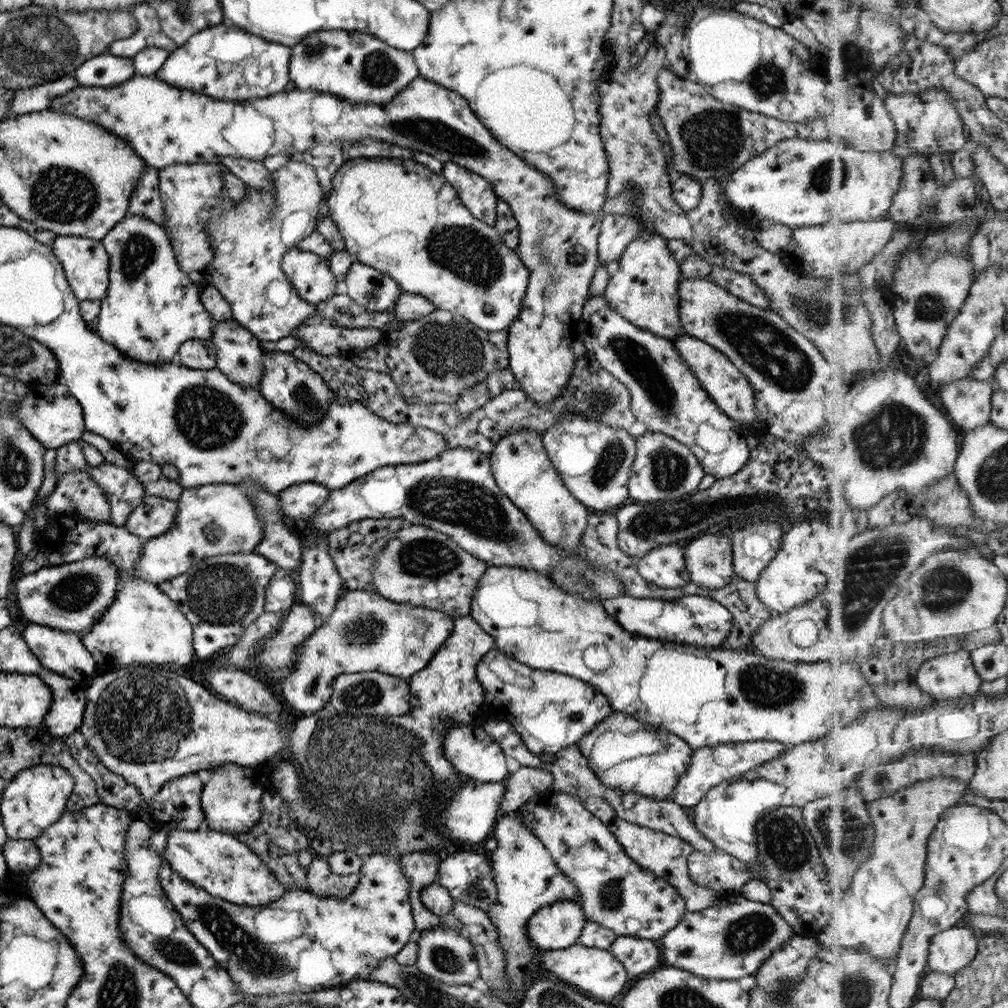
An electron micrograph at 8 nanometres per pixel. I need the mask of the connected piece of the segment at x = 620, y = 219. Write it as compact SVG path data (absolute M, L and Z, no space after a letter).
M603 215L597 236L597 260L599 264L619 260L627 244L641 231L641 226L627 216Z

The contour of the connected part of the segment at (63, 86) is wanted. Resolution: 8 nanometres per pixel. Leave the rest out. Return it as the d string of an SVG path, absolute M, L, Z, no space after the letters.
M71 75L59 76L34 87L13 89L7 115L22 115L47 109L54 98L67 94L68 90L76 86L80 84Z

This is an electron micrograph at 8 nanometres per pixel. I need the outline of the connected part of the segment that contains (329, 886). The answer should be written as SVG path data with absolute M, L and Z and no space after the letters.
M324 857L311 859L306 869L308 890L319 896L332 896L342 899L349 896L358 883L358 873L333 874Z

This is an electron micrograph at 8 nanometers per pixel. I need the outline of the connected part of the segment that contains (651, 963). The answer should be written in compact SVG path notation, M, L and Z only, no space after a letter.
M616 936L609 951L625 969L627 988L662 965L659 944L653 940Z

